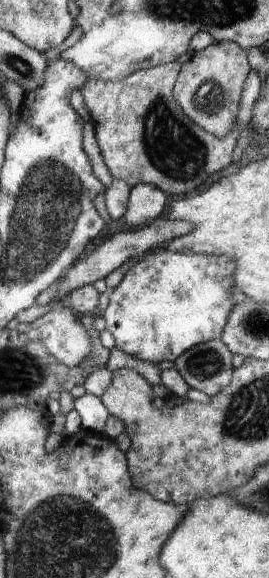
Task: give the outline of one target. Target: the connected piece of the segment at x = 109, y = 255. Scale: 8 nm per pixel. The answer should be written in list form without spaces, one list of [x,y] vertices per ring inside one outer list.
[[[161,216],[146,224],[144,228],[139,230],[131,230],[131,232],[119,232],[111,238],[106,239],[101,246],[90,247],[86,252],[85,259],[79,258],[73,266],[70,266],[64,275],[57,281],[59,299],[65,300],[68,294],[76,288],[83,285],[93,285],[96,280],[105,278],[110,272],[117,270],[123,266],[128,260],[139,259],[147,253],[151,253],[158,247],[167,244],[174,238],[181,238],[189,234],[194,229],[194,224],[184,220],[171,220],[167,216]]]

